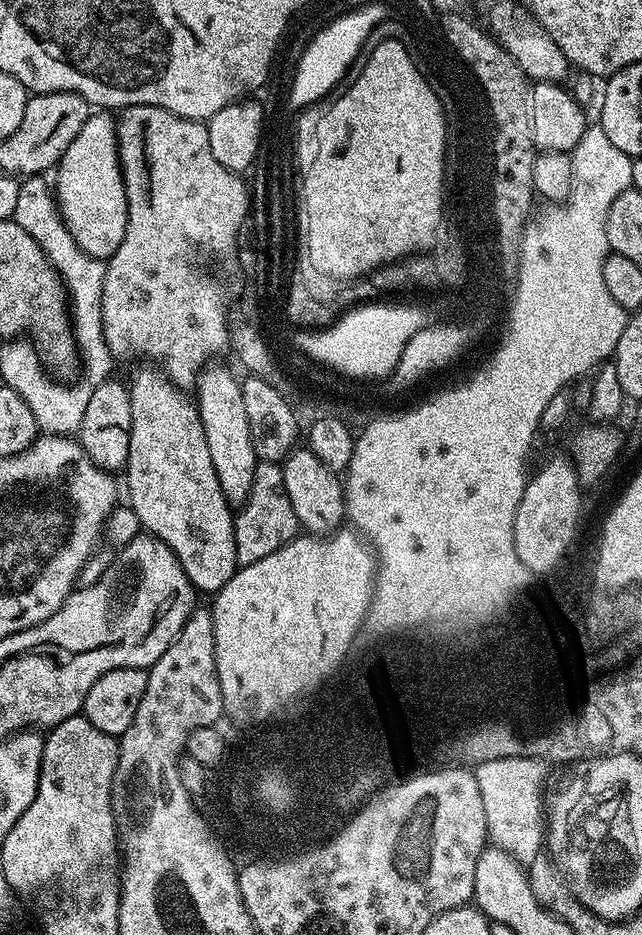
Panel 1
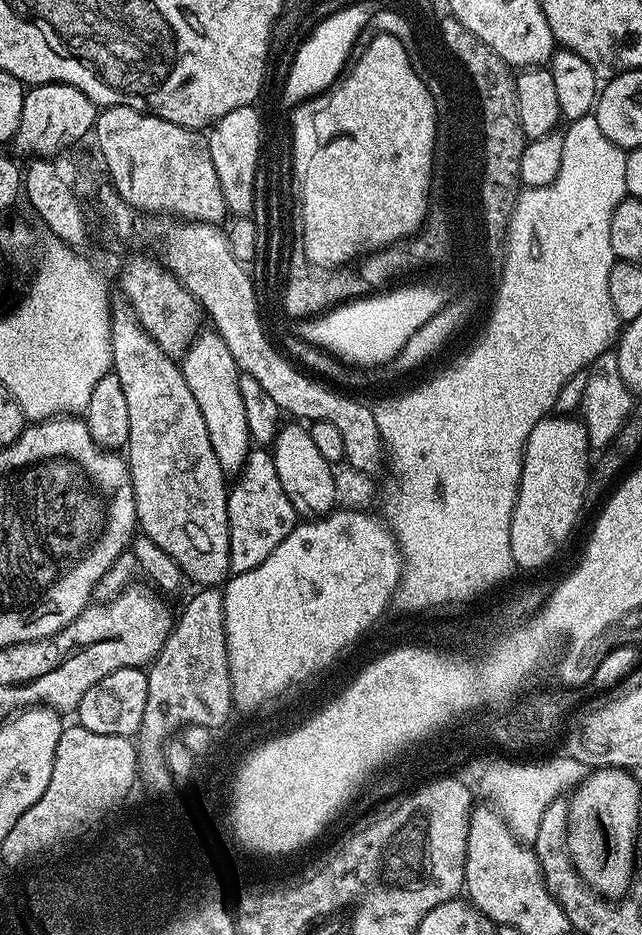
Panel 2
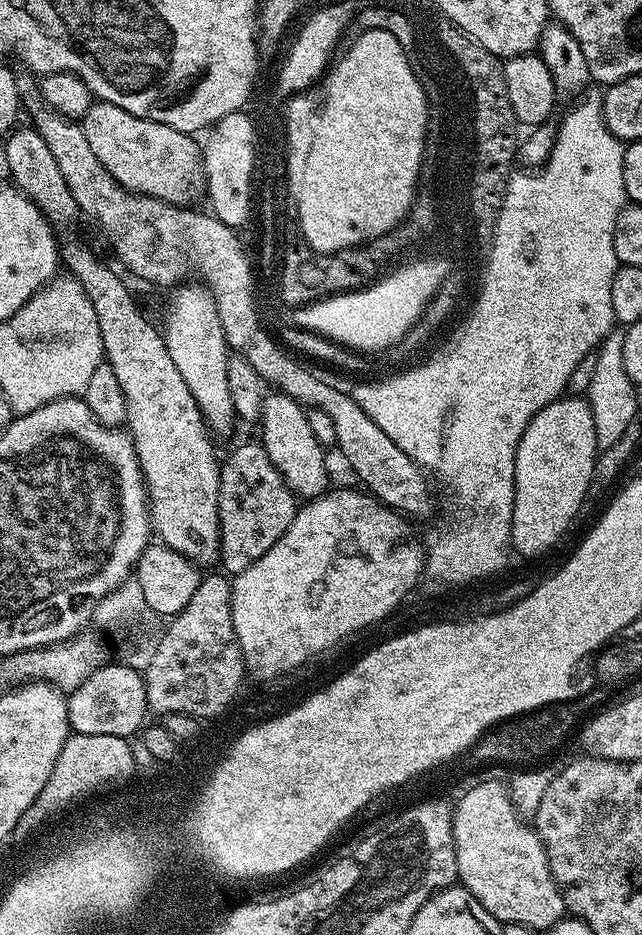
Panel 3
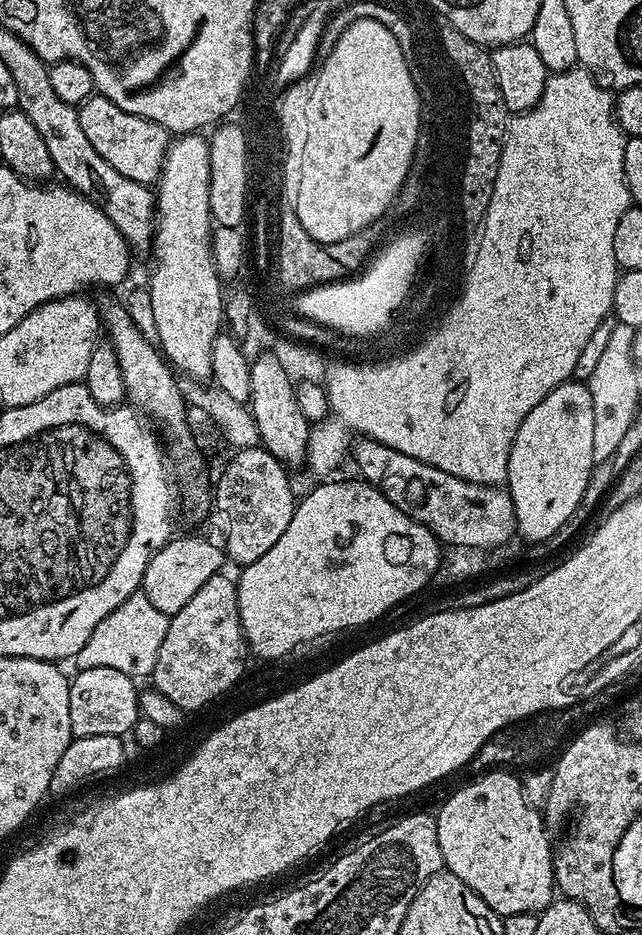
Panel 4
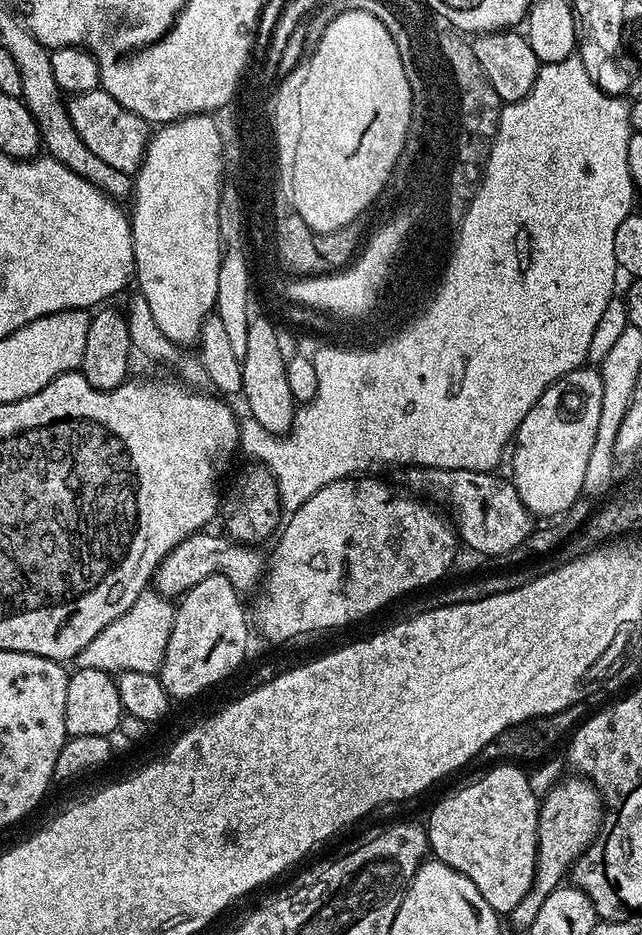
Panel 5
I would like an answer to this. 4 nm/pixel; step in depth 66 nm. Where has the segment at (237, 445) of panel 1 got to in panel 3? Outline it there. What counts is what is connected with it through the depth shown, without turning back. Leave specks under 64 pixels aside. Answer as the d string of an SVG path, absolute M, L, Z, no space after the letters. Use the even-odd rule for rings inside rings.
M181 283L171 289L173 292L168 300L168 313L164 316L164 324L162 323L166 350L170 358L174 358L174 366L178 366L182 382L190 386L190 394L194 394L194 402L204 416L209 433L217 437L224 436L231 430L232 423L237 423L238 420L234 402L230 398L230 384L226 382L230 349L214 298L203 283L188 283Z

